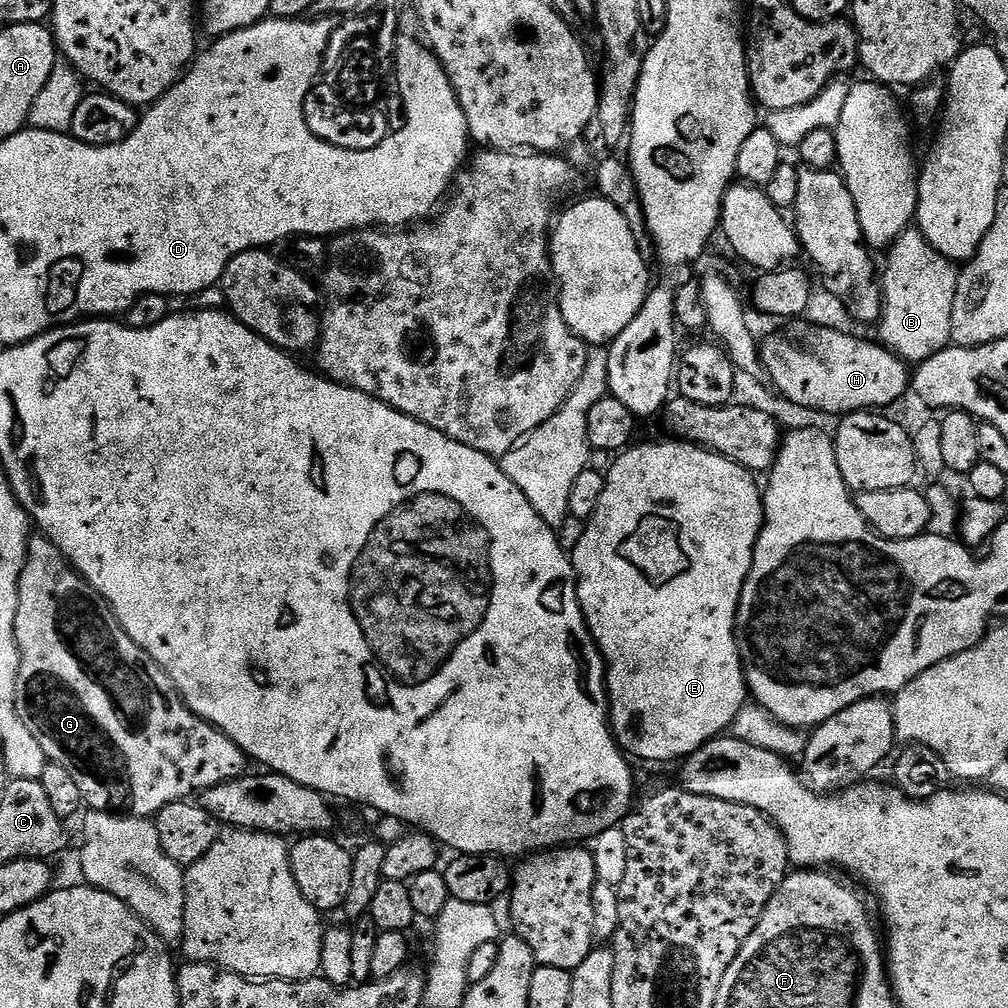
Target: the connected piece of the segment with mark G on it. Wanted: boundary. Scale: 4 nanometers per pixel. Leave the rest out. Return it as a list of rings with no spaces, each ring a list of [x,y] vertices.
[[[36,534],[29,539],[26,566],[22,570],[22,578],[18,582],[18,619],[14,621],[14,634],[18,634],[18,718],[22,718],[26,730],[38,738],[38,746],[47,754],[49,761],[64,767],[74,778],[78,790],[82,790],[82,798],[89,809],[97,812],[115,812],[117,816],[143,816],[155,818],[166,806],[178,804],[195,797],[197,794],[218,786],[222,782],[236,780],[249,771],[249,757],[220,728],[215,728],[200,716],[196,716],[180,697],[174,682],[162,670],[162,666],[118,622],[108,603],[88,584],[87,580],[75,571],[64,555],[43,534]]]

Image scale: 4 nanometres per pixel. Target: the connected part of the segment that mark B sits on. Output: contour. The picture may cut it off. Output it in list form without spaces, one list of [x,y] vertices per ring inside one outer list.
[[[919,230],[902,233],[887,249],[888,265],[882,268],[884,311],[878,321],[879,343],[909,365],[918,366],[952,344],[954,294],[961,269],[947,260]]]

